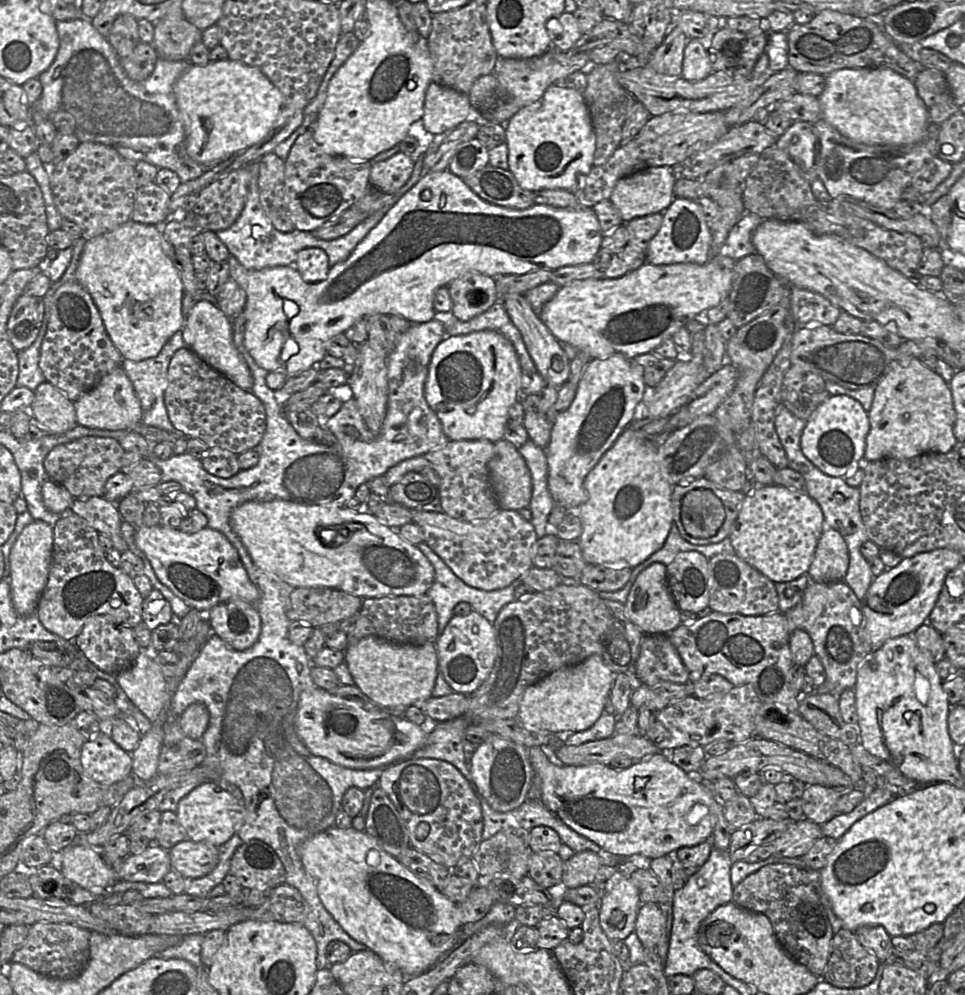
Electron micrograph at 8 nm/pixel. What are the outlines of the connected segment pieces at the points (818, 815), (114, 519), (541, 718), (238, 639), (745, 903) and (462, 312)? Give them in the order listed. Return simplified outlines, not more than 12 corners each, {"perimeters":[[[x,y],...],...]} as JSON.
{"perimeters":[[[806,784],[805,819],[822,825],[836,813],[843,791]],[[98,496],[77,498],[69,512],[107,535],[120,553],[121,534],[117,503]],[[596,654],[525,689],[529,730],[586,730],[614,675]],[[235,599],[206,614],[212,633],[244,651],[261,632],[255,604]],[[766,865],[733,902],[823,977],[833,931],[805,871]],[[466,274],[447,288],[452,314],[469,321],[497,302],[495,278]]]}

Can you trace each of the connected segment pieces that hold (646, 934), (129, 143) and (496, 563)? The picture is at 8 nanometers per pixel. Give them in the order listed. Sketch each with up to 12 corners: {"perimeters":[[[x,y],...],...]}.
{"perimeters":[[[657,903],[642,904],[635,933],[645,949],[655,949],[666,930]],[[89,19],[57,21],[38,77],[58,132],[114,148],[181,183],[187,153],[174,94],[189,60],[127,76]],[[410,509],[467,585],[509,586],[533,567],[535,528],[500,509],[481,524]]]}

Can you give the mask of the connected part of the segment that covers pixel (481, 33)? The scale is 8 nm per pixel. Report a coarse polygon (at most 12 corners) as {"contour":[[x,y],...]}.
{"contour":[[487,7],[433,15],[434,81],[467,95],[500,58]]}

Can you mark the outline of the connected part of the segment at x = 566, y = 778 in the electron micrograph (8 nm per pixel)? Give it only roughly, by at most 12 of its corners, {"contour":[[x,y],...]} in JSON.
{"contour":[[528,748],[540,801],[606,852],[711,840],[724,804],[659,751],[617,770]]}

